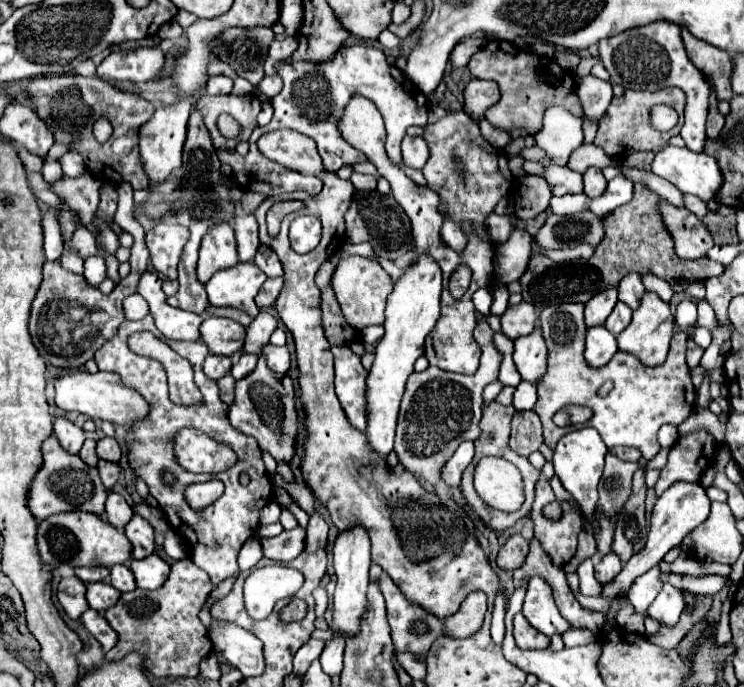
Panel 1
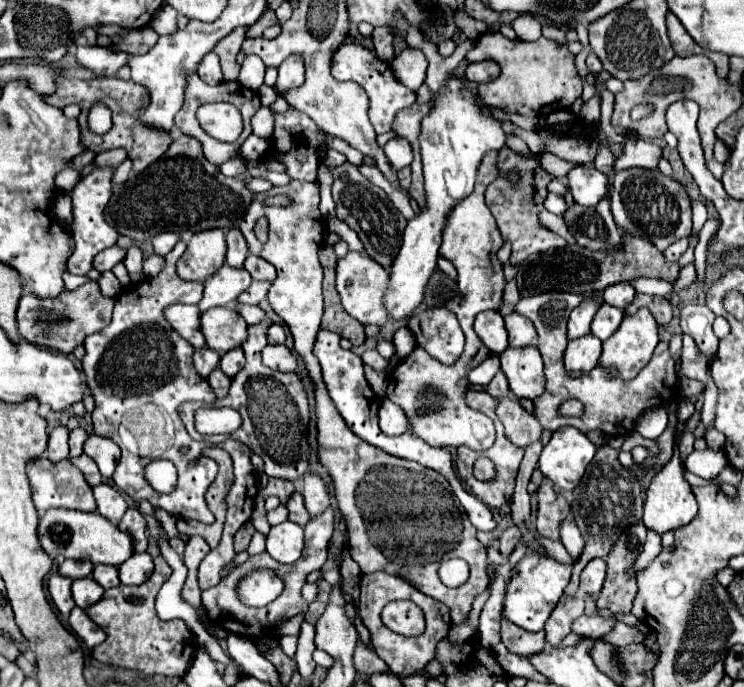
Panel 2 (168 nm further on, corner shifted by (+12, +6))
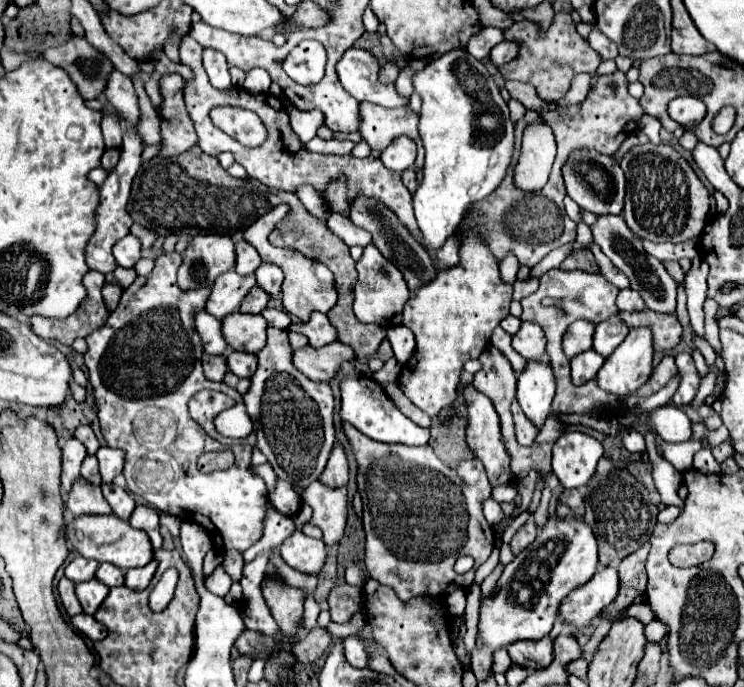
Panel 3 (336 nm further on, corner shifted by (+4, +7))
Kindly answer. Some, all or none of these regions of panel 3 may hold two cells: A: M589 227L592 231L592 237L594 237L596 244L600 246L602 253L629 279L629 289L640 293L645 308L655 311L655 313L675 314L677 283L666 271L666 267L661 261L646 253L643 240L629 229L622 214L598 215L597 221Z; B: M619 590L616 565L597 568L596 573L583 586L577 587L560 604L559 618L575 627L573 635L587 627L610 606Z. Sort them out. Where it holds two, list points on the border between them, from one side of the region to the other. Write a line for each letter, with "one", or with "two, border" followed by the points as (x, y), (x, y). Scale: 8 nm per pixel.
A: one
B: one

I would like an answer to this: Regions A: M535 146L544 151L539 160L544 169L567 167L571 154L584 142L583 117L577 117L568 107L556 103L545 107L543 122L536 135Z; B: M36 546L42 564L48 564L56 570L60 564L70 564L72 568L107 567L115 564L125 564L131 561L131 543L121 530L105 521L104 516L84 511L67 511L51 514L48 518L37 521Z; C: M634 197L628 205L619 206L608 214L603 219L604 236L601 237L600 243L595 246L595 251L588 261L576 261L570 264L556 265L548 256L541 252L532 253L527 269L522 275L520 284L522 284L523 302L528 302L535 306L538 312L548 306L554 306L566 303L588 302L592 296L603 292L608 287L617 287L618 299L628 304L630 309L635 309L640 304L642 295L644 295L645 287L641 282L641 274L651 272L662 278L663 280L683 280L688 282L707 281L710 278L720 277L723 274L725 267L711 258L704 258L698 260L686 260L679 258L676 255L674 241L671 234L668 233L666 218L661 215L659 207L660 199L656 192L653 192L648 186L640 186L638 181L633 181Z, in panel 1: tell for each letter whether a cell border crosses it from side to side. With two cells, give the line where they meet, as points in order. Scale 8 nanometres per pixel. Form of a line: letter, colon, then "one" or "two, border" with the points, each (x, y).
A: one
B: one
C: two, border (640, 274), (635, 270), (629, 270), (619, 280), (617, 286)

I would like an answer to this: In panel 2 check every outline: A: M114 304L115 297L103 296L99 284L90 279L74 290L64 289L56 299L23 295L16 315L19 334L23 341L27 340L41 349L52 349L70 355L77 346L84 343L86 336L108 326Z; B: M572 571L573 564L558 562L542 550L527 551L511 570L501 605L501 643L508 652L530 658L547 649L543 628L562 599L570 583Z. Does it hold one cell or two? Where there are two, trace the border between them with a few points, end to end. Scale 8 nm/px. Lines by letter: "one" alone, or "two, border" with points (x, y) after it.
A: one
B: two, border (502, 622), (508, 621), (522, 630), (530, 632), (542, 631)

